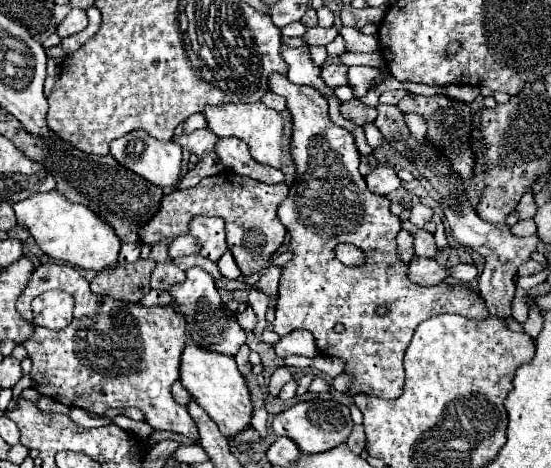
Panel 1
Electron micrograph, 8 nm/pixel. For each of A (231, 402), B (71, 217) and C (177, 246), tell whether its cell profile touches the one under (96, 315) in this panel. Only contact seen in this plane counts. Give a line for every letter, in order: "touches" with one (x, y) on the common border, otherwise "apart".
A: touches (181, 354)
B: touches (67, 263)
C: apart

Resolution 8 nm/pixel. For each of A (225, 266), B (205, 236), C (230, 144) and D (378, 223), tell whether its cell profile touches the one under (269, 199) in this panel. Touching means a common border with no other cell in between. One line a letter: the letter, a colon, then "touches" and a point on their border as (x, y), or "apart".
A: touches (235, 262)
B: touches (211, 216)
C: touches (252, 178)
D: touches (278, 209)

